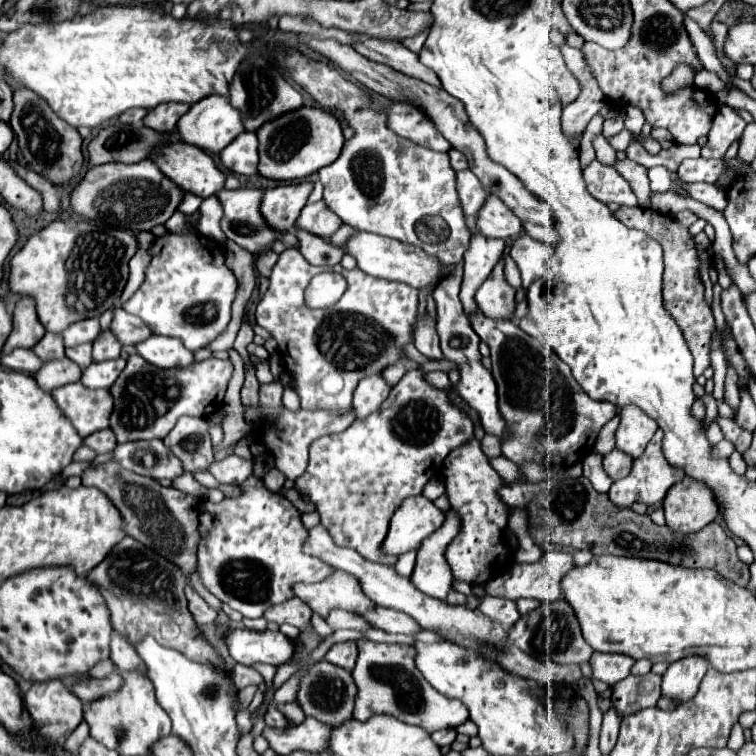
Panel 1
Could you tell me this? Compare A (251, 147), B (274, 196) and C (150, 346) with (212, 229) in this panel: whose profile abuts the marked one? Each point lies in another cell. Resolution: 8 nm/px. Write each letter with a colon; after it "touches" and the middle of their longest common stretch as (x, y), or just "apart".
A: apart
B: apart
C: apart

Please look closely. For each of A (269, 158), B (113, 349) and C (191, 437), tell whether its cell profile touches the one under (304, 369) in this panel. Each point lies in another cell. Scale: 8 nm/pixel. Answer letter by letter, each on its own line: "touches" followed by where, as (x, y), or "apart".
A: apart
B: apart
C: apart

